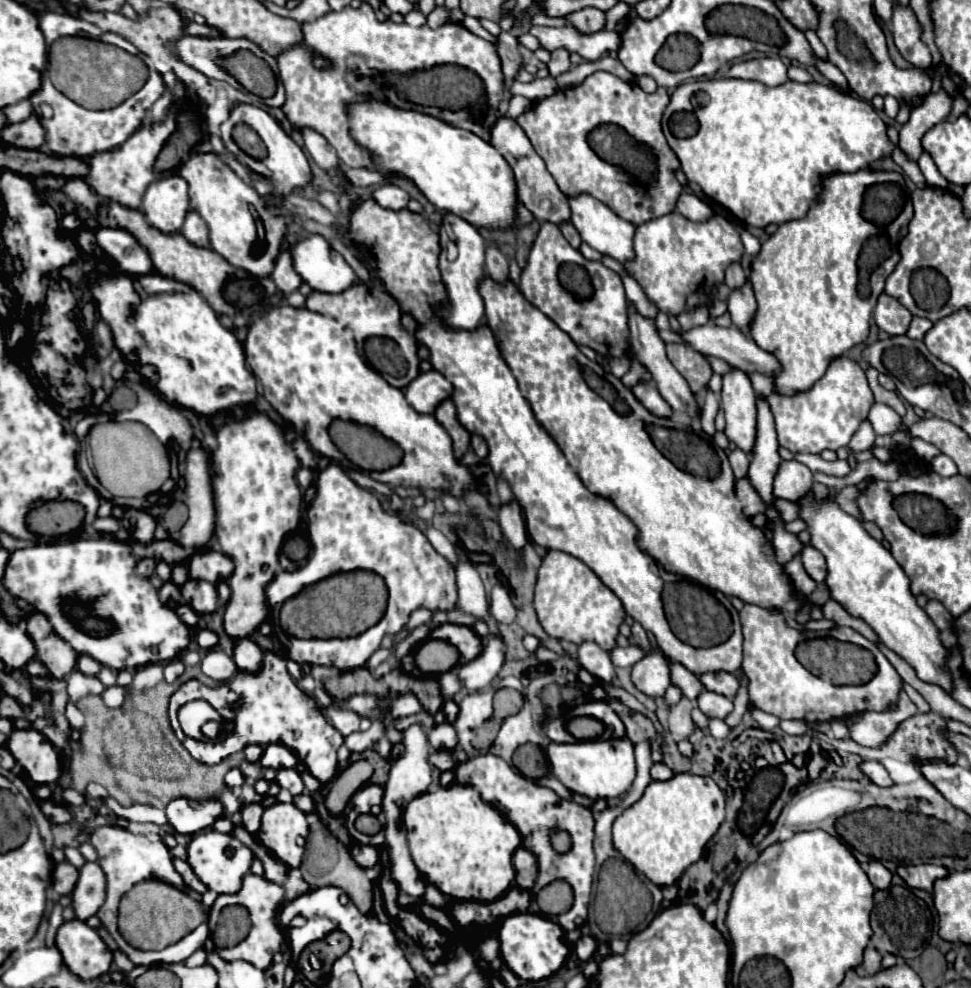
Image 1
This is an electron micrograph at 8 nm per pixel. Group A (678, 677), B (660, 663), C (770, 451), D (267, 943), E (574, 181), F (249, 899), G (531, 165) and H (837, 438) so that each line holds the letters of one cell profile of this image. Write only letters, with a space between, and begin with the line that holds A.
A
B
C
D F
E
G
H

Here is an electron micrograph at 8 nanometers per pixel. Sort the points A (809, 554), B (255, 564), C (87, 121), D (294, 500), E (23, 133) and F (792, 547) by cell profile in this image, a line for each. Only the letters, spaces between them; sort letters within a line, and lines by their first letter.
A
B D
C
E
F

